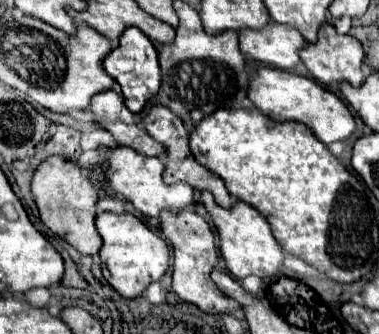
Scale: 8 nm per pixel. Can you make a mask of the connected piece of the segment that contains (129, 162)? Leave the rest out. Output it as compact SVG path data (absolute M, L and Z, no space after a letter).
M116 146L106 160L106 180L108 186L122 194L126 200L134 204L136 210L140 210L146 216L158 216L162 210L182 210L192 206L192 186L186 186L186 182L168 186L162 180L164 164L160 158L148 158L138 154L136 150L130 150L130 146Z

